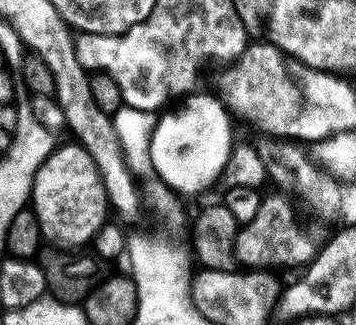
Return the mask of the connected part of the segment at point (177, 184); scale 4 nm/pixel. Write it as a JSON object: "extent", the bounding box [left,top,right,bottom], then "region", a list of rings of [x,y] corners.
{"extent":[151,92,232,197],"region":[[[200,92],[189,93],[183,99],[184,104],[177,107],[176,115],[171,116],[169,112],[159,115],[154,125],[154,132],[151,134],[151,166],[155,175],[163,180],[159,181],[179,197],[198,196],[201,192],[208,191],[217,180],[219,183],[220,177],[226,171],[232,147],[232,139],[230,140],[232,116],[225,103],[217,95],[214,96]]]}

